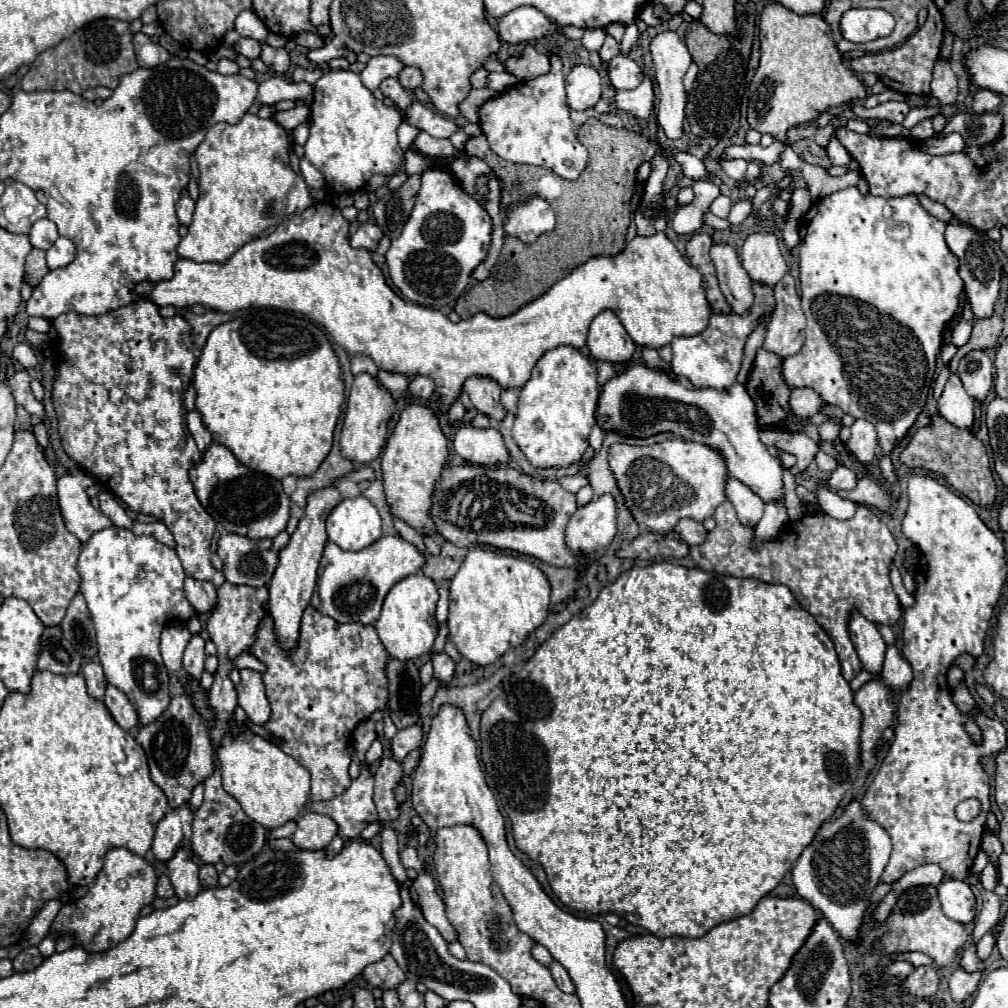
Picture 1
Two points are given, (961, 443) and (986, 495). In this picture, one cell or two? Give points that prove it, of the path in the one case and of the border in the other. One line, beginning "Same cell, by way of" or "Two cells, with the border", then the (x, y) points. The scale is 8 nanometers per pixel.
Same cell, by way of (979, 470)

